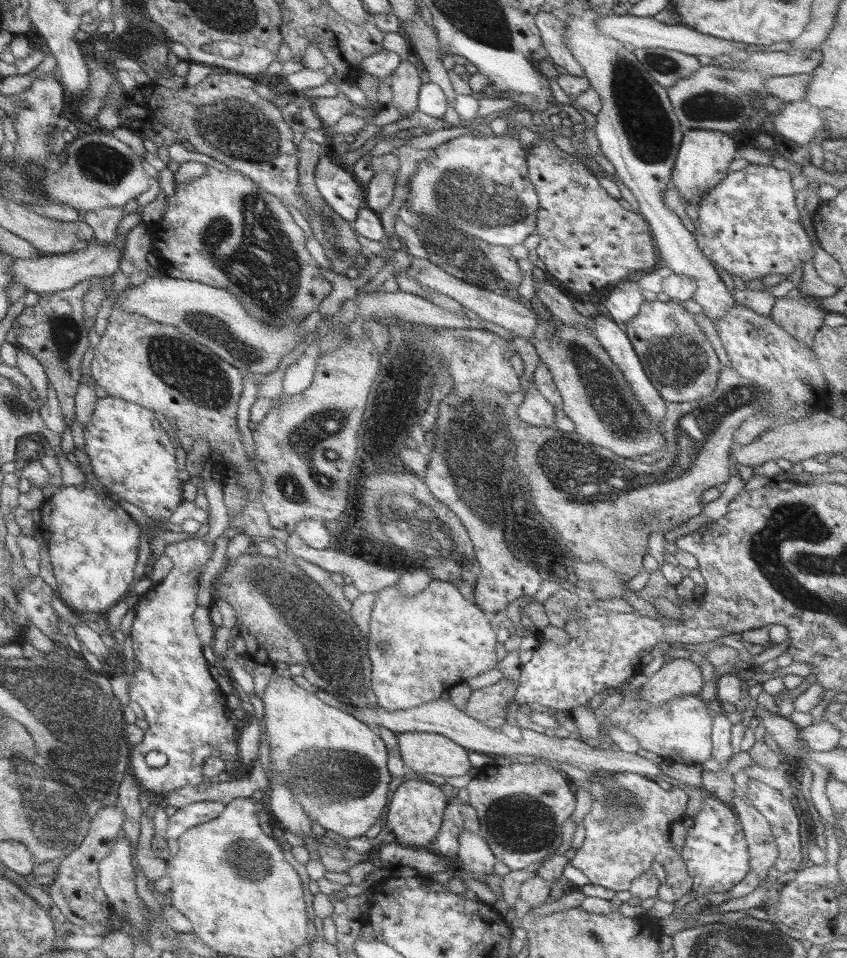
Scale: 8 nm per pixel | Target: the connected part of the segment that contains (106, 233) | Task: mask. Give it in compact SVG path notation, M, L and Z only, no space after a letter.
M101 208L95 212L81 214L84 222L91 228L92 238L101 243L109 245L115 239L117 223L124 217L123 210L117 208Z

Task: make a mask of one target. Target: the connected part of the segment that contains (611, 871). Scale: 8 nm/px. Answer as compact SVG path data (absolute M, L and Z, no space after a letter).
M595 772L590 775L593 776L593 780L583 784L593 801L589 812L582 818L585 829L584 839L568 864L580 870L591 884L603 886L613 892L621 892L621 890L628 890L631 881L640 874L650 870L649 866L655 860L665 871L665 882L658 883L655 898L673 903L686 892L690 892L693 879L687 874L684 860L673 849L669 840L669 828L673 826L673 822L679 822L685 815L687 801L685 792L678 787L663 790L654 780L633 773Z

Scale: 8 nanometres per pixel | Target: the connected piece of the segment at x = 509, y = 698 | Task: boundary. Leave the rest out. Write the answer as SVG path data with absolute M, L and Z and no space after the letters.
M503 677L491 686L471 690L462 712L485 727L498 731L506 722L507 705L514 702L515 689L517 684Z

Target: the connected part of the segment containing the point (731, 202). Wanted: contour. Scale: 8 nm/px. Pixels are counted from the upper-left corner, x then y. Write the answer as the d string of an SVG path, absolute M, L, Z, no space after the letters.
M750 164L741 170L728 173L717 186L705 194L697 208L697 224L693 232L697 250L725 276L737 276L748 284L768 274L788 275L814 256L807 232L803 229L799 212L794 202L791 177L786 169L777 169L765 164Z

